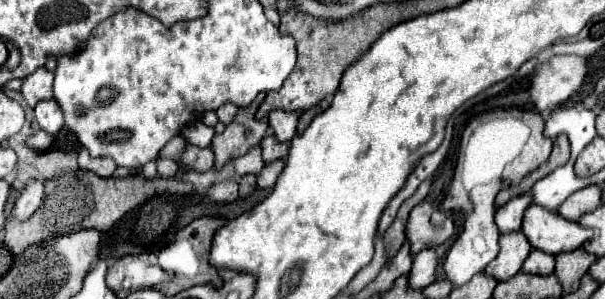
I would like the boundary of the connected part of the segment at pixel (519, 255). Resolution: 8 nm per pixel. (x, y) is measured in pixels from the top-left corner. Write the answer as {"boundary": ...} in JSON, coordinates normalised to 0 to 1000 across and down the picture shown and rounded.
{"boundary":[[[858,769],[858,776],[828,783],[825,823],[828,823],[828,843],[821,849],[818,870],[808,876],[802,910],[815,916],[815,930],[821,930],[825,943],[835,943],[861,903],[868,863],[878,843],[878,816],[874,816],[871,789]]]}

